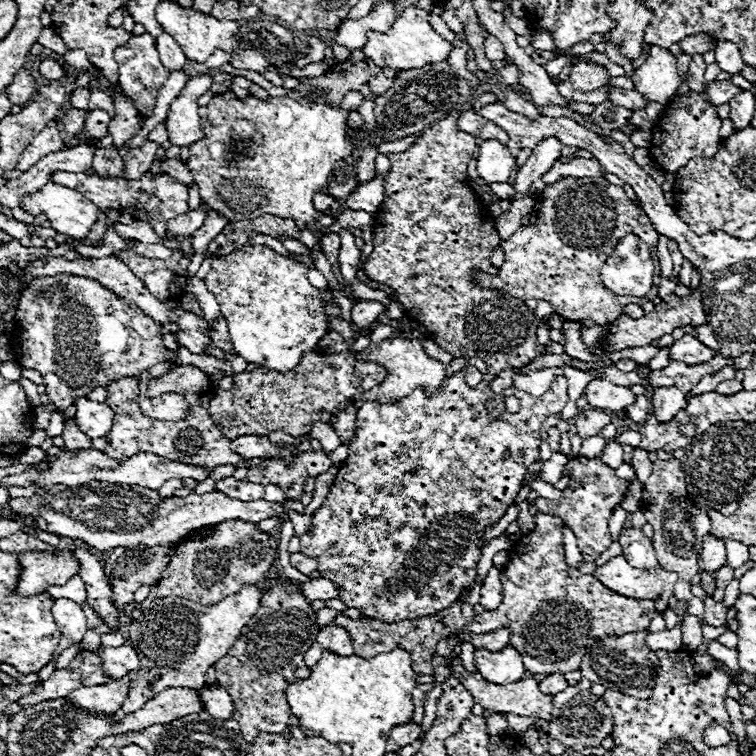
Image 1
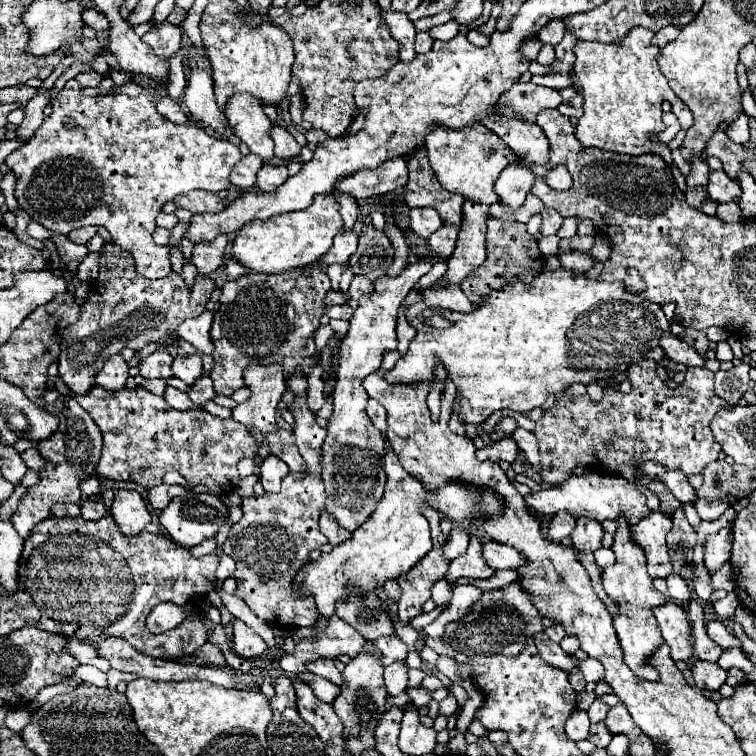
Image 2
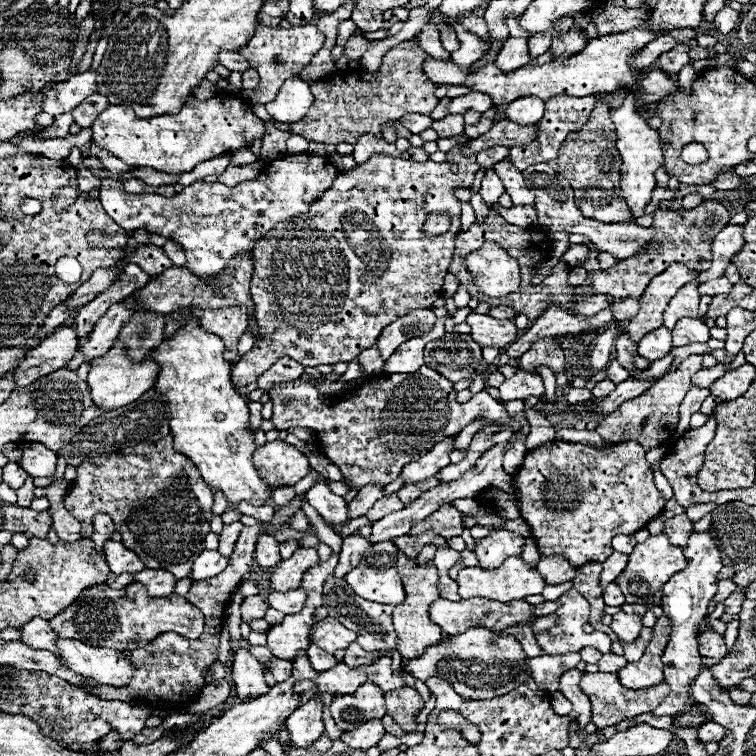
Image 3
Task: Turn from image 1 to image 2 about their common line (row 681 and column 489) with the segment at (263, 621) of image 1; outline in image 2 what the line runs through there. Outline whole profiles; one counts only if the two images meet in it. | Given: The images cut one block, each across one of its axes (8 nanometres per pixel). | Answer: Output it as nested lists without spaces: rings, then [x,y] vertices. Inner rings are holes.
[[[488,218],[488,232],[486,232],[486,260],[480,268],[472,270],[470,276],[462,282],[462,292],[470,298],[472,304],[480,306],[492,290],[500,290],[514,282],[530,282],[542,268],[544,256],[538,248],[534,236],[524,230],[526,224],[522,222],[504,222],[496,218]]]

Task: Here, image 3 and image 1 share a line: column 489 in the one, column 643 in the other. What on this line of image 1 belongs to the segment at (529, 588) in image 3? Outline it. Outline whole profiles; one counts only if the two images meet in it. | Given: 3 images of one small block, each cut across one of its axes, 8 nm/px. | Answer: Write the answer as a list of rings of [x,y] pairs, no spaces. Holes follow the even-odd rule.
[[[624,556],[608,560],[604,566],[598,566],[592,574],[606,588],[612,588],[612,592],[654,600],[660,612],[666,610],[668,600],[674,596],[674,584],[678,580],[676,572],[666,572],[660,566],[648,570],[634,568],[624,560]]]

